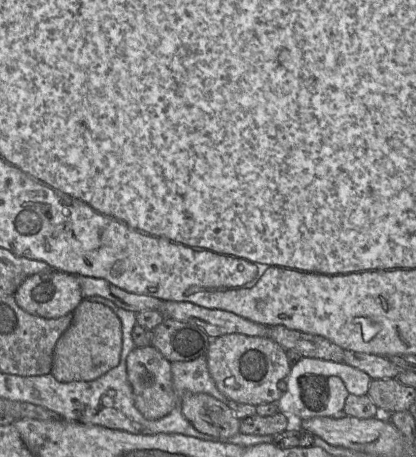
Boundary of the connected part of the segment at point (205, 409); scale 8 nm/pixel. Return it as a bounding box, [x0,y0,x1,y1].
[180,393,240,439]

